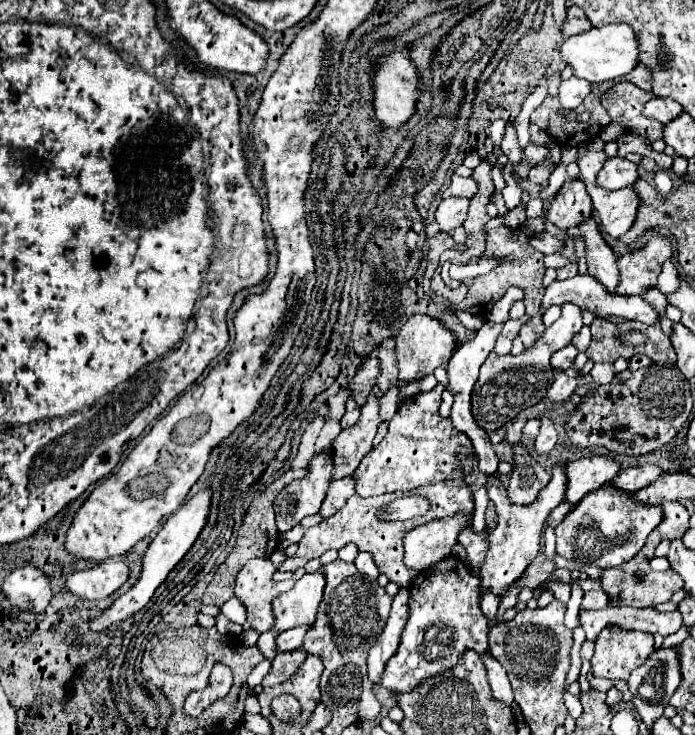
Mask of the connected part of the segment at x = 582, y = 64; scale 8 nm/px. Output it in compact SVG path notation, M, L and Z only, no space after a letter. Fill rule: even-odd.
M605 24L601 28L591 28L589 32L571 36L561 46L563 60L575 70L577 78L591 84L619 80L627 76L639 64L639 42L637 34L627 24Z

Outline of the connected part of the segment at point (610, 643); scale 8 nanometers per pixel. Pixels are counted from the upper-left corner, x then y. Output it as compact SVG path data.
M607 626L595 640L593 676L609 680L627 680L631 670L641 666L653 652L653 634L625 632Z

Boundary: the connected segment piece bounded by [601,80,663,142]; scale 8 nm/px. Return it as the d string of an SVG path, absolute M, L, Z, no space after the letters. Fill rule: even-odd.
M617 82L613 84L601 98L601 104L609 112L611 118L621 120L627 132L645 134L649 142L661 138L663 124L641 114L647 100L653 98L653 92L645 92L631 82Z

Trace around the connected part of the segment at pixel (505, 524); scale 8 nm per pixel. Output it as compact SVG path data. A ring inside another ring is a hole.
M555 464L551 468L551 480L549 484L539 492L539 498L535 498L535 502L531 506L515 506L509 502L505 486L499 482L497 476L489 478L489 498L495 504L497 510L497 526L495 530L489 534L489 552L487 558L481 566L481 586L485 590L491 590L493 594L503 594L505 588L509 588L523 572L525 568L533 562L533 558L539 552L539 540L541 540L541 530L543 524L549 516L549 512L563 502L563 494L567 490L567 476L565 476L565 464Z

